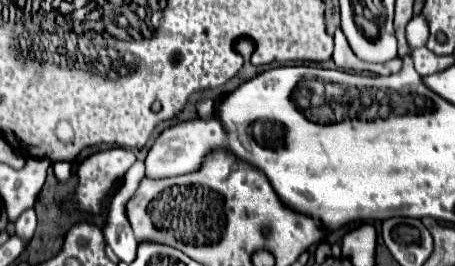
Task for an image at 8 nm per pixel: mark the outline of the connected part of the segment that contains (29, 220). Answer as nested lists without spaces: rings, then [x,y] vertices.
[[[28,209],[16,221],[16,235],[24,239],[24,243],[30,243],[30,239],[34,237],[34,229],[36,229],[36,213],[34,209]]]

